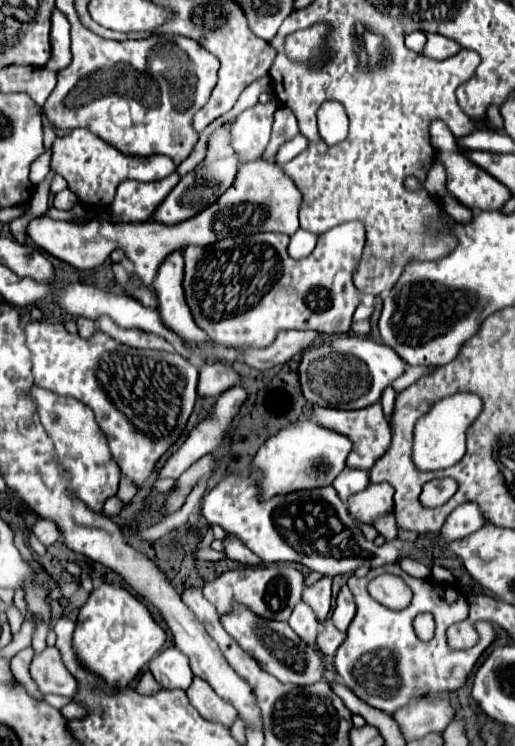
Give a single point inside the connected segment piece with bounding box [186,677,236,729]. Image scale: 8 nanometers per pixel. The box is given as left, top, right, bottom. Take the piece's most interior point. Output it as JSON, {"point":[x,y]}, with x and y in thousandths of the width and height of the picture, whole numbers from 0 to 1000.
{"point":[408,946]}

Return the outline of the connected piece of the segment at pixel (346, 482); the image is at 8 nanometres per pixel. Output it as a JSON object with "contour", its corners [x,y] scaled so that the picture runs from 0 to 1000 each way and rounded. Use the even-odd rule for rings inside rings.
{"contour":[[[672,626],[652,642],[649,642],[649,655],[656,658],[656,666],[672,674],[680,664],[699,661],[703,655],[711,655],[718,647],[718,637],[707,629],[680,629]]]}

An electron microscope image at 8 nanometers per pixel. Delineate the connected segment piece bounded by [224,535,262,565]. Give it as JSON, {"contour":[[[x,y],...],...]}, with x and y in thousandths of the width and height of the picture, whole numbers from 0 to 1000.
{"contour":[[[443,717],[439,728],[435,728],[435,741],[439,741],[439,747],[447,747],[450,752],[462,752],[470,757],[509,757],[509,752],[485,736],[478,736],[478,731],[458,725],[458,720],[450,720],[450,717]]]}

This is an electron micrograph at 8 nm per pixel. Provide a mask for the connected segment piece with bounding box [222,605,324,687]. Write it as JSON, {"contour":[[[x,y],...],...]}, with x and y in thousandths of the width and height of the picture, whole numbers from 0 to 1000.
{"contour":[[[454,811],[450,824],[431,827],[435,843],[458,857],[458,862],[501,886],[501,891],[532,905],[548,916],[567,916],[567,918],[606,918],[629,910],[629,889],[625,878],[614,867],[594,865],[559,835],[540,835],[540,832],[520,832],[501,824],[493,824],[485,816]]]}

